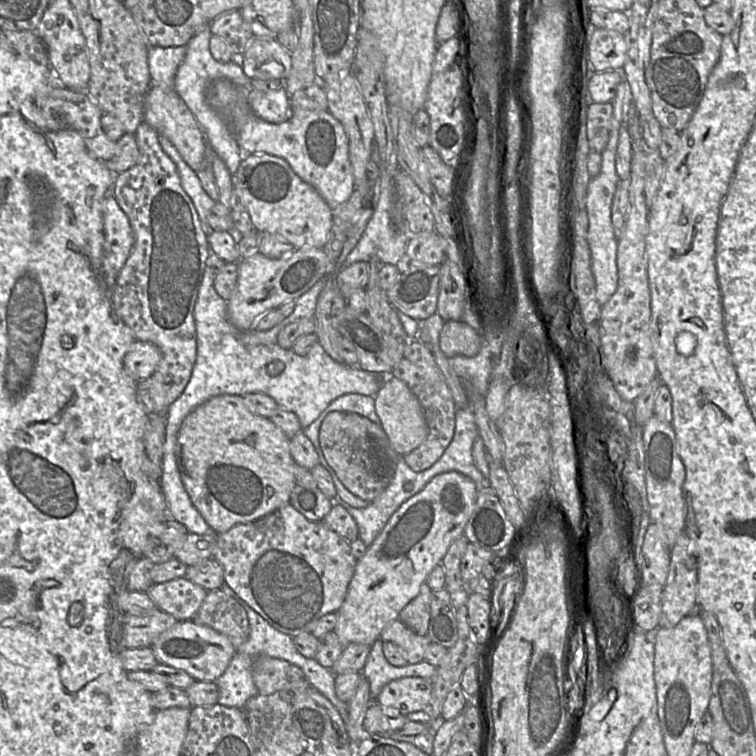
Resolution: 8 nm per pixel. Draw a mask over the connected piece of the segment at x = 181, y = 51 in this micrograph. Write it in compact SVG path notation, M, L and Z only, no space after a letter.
M186 46L148 47L147 62L152 84L174 89L174 78L186 51Z

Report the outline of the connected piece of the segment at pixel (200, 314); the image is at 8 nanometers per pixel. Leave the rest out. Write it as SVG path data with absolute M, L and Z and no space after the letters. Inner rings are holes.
M206 266L194 308L197 333L196 361L188 384L180 397L170 405L166 414L166 438L160 479L169 517L197 535L208 534L211 530L184 488L176 458L178 431L184 418L192 410L218 395L243 397L248 393L262 393L273 398L279 408L295 413L304 429L336 398L345 394L375 396L388 377L334 361L319 342L303 356L278 345L278 334L285 326L303 318L314 317L317 300L327 278L319 280L297 298L294 311L267 331L241 330L235 327L228 318L227 301L221 298L214 288L214 278L212 269Z

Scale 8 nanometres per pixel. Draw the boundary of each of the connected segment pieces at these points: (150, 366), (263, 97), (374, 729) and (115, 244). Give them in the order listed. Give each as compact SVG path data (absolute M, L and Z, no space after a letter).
M135 341L124 357L126 373L136 382L149 378L161 359L159 348L144 341Z
M286 79L280 81L281 87L275 91L262 92L252 89L248 92L248 102L254 114L271 124L282 123L290 117Z
M373 702L367 709L363 727L367 735L384 734L401 728L407 721L407 716L396 708Z
M108 194L103 201L104 256L103 270L109 285L113 288L120 271L128 260L134 245L134 234L128 216L117 203L114 195Z

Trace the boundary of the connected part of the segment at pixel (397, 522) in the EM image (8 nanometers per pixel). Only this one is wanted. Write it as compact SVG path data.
M450 471L434 476L426 486L406 500L391 516L381 533L357 560L345 600L337 614L335 631L344 645L359 643L372 646L380 638L383 629L399 618L402 609L414 599L420 585L445 556L451 543L463 534L473 511L478 488L469 477Z

